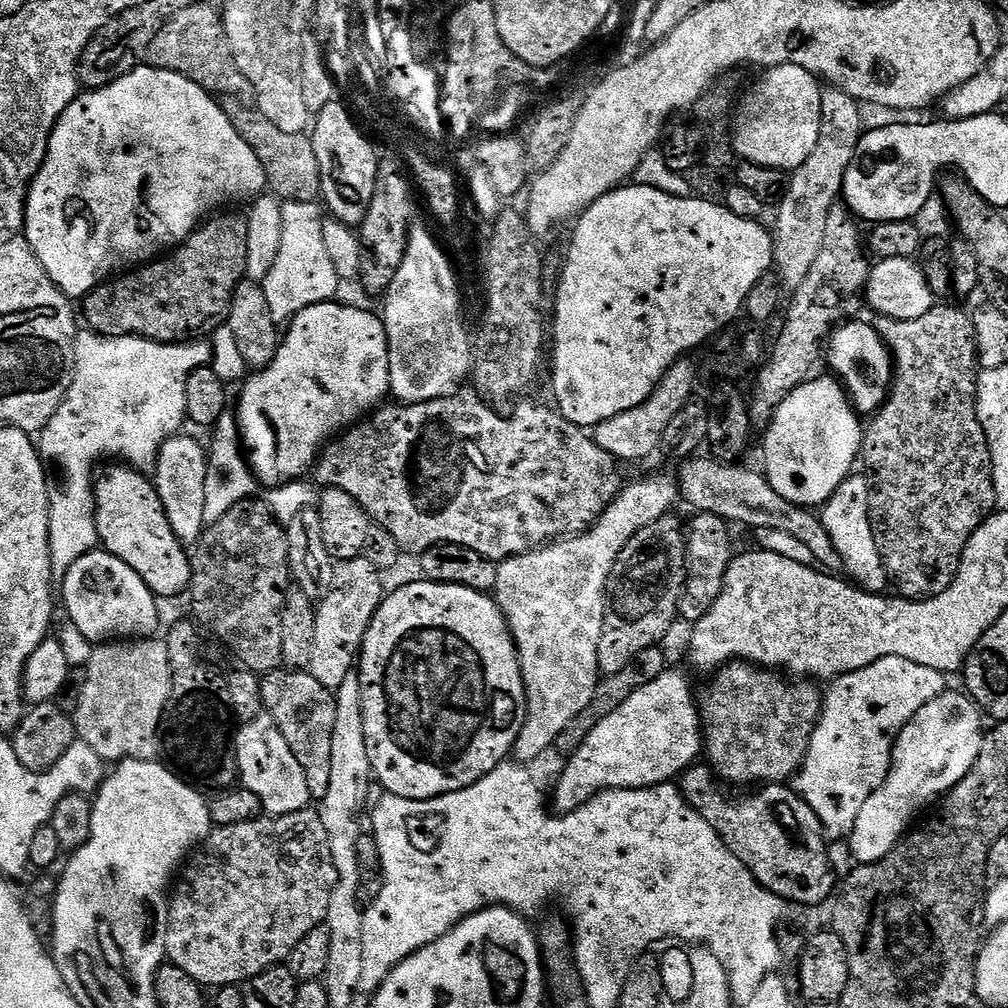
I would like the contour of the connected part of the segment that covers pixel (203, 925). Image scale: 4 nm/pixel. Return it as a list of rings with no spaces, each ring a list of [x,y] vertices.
[[[305,810],[275,818],[238,822],[238,826],[213,827],[212,831],[208,833],[208,839],[204,841],[195,855],[191,857],[192,865],[188,869],[186,869],[187,867],[183,869],[183,872],[185,871],[184,881],[177,888],[175,885],[170,896],[168,933],[164,950],[167,959],[174,966],[186,970],[186,974],[190,974],[190,978],[194,978],[199,984],[212,990],[243,985],[244,981],[253,980],[258,974],[283,965],[294,950],[294,946],[298,946],[298,942],[302,942],[302,938],[306,938],[306,934],[310,934],[310,930],[321,927],[327,921],[330,898],[338,886],[338,870],[334,866],[334,858],[330,854],[330,838],[326,834],[326,826],[322,826],[319,811]]]

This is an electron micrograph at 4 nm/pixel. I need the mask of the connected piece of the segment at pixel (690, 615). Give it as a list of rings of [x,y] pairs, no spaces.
[[[700,512],[686,528],[686,547],[688,550],[688,575],[684,581],[684,593],[680,595],[679,615],[689,622],[701,620],[718,602],[718,594],[724,589],[724,579],[728,573],[728,565],[734,555],[734,541],[728,532],[729,521],[718,518],[709,512]]]

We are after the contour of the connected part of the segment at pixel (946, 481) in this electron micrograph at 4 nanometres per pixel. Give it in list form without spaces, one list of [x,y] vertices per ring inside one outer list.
[[[934,306],[929,312],[922,314],[922,318],[913,320],[873,315],[870,323],[872,329],[884,339],[885,346],[892,353],[894,365],[892,391],[889,392],[884,405],[869,419],[872,421],[869,424],[867,421],[862,445],[862,464],[868,467],[867,475],[870,477],[868,513],[874,530],[874,542],[878,546],[880,563],[888,572],[889,581],[894,588],[896,584],[895,591],[906,600],[928,600],[932,596],[942,594],[942,590],[946,590],[952,585],[952,579],[956,577],[956,571],[960,565],[960,555],[966,542],[972,537],[974,530],[997,511],[996,491],[992,481],[992,455],[988,449],[988,439],[982,430],[982,422],[978,422],[978,410],[976,409],[976,378],[978,375],[976,335],[971,315],[967,311],[964,313],[960,308]]]

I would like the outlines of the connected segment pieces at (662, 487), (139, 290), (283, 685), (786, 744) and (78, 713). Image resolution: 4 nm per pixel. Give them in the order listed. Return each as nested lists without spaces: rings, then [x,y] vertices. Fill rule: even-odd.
[[[640,480],[629,488],[628,485],[621,487],[616,499],[587,532],[578,532],[551,541],[532,552],[499,561],[494,599],[512,631],[528,699],[526,722],[522,726],[522,734],[518,734],[514,749],[517,761],[538,759],[547,748],[555,745],[558,734],[562,734],[562,730],[566,730],[566,726],[570,726],[570,722],[574,722],[574,718],[590,706],[590,698],[594,698],[602,679],[598,666],[598,642],[602,642],[604,595],[614,562],[626,542],[630,542],[642,526],[650,526],[650,522],[669,515],[675,509],[672,507],[676,500],[678,504],[678,488],[673,481],[671,484],[668,480]]]
[[[244,214],[220,215],[213,215],[207,222],[201,223],[196,231],[171,249],[166,258],[153,259],[135,270],[125,271],[99,284],[93,292],[83,297],[83,323],[85,320],[88,323],[85,325],[91,331],[99,332],[101,336],[139,336],[142,340],[157,340],[159,344],[178,344],[203,333],[200,332],[203,328],[211,329],[217,322],[223,321],[232,304],[236,287],[246,276],[248,217]]]
[[[277,670],[263,677],[262,698],[267,715],[272,716],[278,730],[282,730],[282,738],[286,738],[290,750],[294,750],[294,758],[298,758],[302,766],[302,774],[306,774],[306,786],[310,786],[313,801],[324,800],[330,790],[330,749],[334,742],[336,698],[333,689],[322,686],[307,670]]]
[[[734,660],[715,669],[712,678],[708,684],[708,693],[704,697],[701,695],[698,700],[702,725],[702,752],[705,757],[708,755],[706,760],[712,771],[728,786],[763,786],[791,781],[803,765],[810,738],[814,734],[816,723],[820,721],[821,689],[816,689],[819,687],[807,679],[800,678],[793,682],[775,671],[743,660]]]
[[[140,638],[132,643],[113,641],[97,645],[84,673],[78,709],[72,713],[77,737],[86,742],[105,762],[156,760],[160,754],[159,728],[172,696],[172,671],[167,641],[160,638]]]

